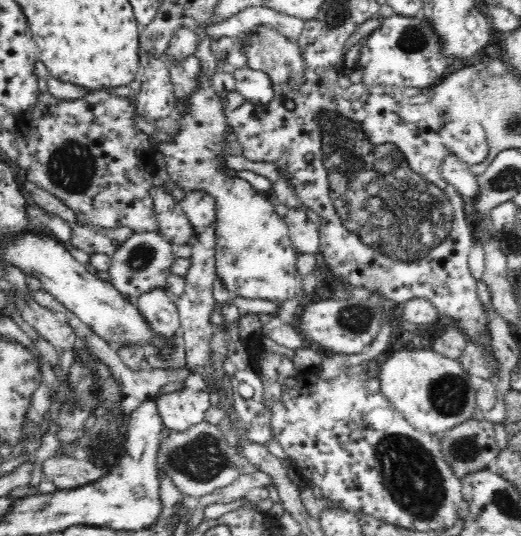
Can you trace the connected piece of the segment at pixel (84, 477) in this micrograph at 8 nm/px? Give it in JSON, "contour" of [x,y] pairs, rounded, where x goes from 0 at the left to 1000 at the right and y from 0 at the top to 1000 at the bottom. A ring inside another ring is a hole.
{"contour":[[[127,849],[88,856],[81,862],[81,879],[88,896],[96,896],[113,914],[177,903],[203,886],[203,879],[175,858]]]}

